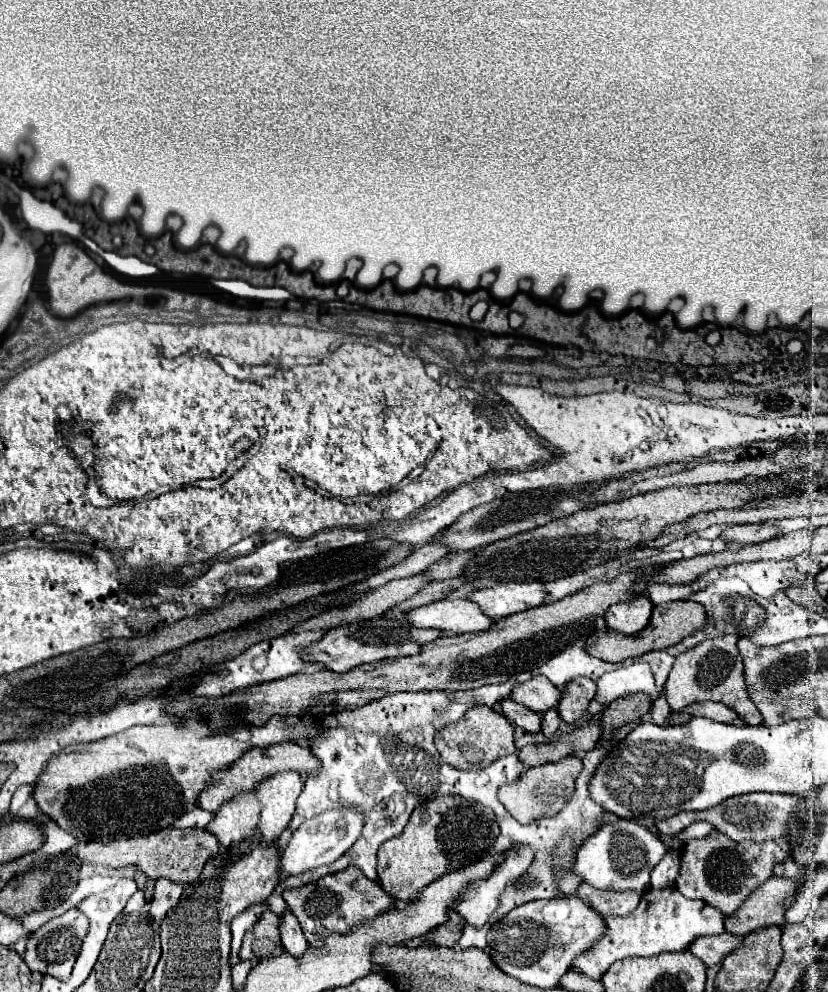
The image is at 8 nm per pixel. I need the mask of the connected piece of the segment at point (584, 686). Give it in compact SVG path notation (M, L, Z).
M574 679L572 683L566 685L560 705L558 705L558 713L560 717L574 725L582 719L584 711L588 709L590 701L596 695L596 683L592 679Z

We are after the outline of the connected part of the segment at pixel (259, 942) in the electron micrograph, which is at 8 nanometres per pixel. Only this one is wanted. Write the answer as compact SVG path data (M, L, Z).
M264 911L260 921L254 925L252 931L244 935L240 959L248 961L264 961L284 953L280 941L280 917L272 911Z

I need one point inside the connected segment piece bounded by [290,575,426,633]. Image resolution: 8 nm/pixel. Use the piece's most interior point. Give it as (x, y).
(372, 605)

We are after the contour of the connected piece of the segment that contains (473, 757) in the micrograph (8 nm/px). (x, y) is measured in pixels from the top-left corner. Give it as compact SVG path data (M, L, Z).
M474 705L456 725L448 725L442 731L438 731L434 743L438 753L442 755L442 761L460 771L480 771L496 759L516 753L514 725L502 713L484 705Z

